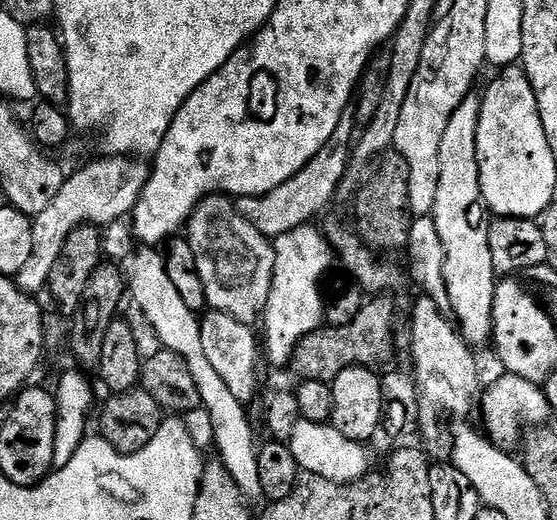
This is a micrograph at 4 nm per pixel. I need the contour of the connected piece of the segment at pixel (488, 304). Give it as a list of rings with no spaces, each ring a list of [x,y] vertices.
[[[472,93],[457,105],[441,137],[441,177],[437,181],[437,201],[433,218],[444,246],[445,285],[451,302],[450,314],[457,330],[472,348],[492,342],[495,334],[495,284],[493,253],[489,249],[489,212],[481,193],[481,173],[477,161],[477,121],[481,117],[480,96]]]

